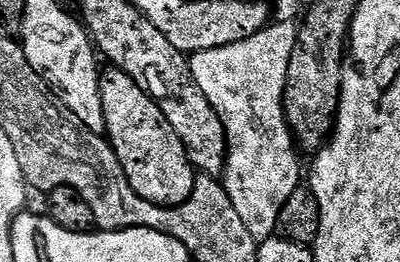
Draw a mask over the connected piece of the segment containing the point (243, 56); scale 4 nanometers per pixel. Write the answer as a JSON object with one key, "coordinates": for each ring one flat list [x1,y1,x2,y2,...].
{"coordinates":[[277,20,266,26,264,30,260,30,255,36,251,36,247,40,239,40,239,44,227,44,223,48,211,48,207,52,199,52,189,58,191,76,195,76,195,84,199,84,199,88,203,88,203,96,207,96,207,100,211,104,211,108,215,108,219,120,223,120,223,128,227,136,227,148,229,149,228,154,225,156,225,172,223,175,225,191,227,196,231,196,231,204,235,208,235,212,239,212,239,217,243,220,244,226,247,227,247,232,251,232,251,236,258,240,271,238,277,234,279,212,283,212,283,204,287,204,287,200,291,200,291,196,303,182,300,158,302,155,299,153,299,147,292,132,289,131,289,125,285,119,285,109,283,108,283,96,285,95,285,85,287,84,287,68,291,64,291,52,295,52,298,29,299,26,296,21]]}

